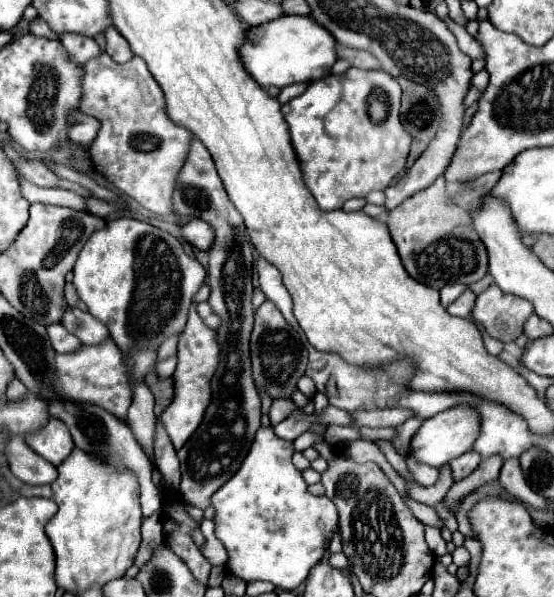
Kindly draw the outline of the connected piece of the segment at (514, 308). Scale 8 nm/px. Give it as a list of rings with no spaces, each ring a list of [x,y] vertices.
[[[497,285],[477,295],[471,317],[475,317],[491,337],[511,343],[523,333],[523,325],[533,313],[533,305],[511,293],[503,293]]]

